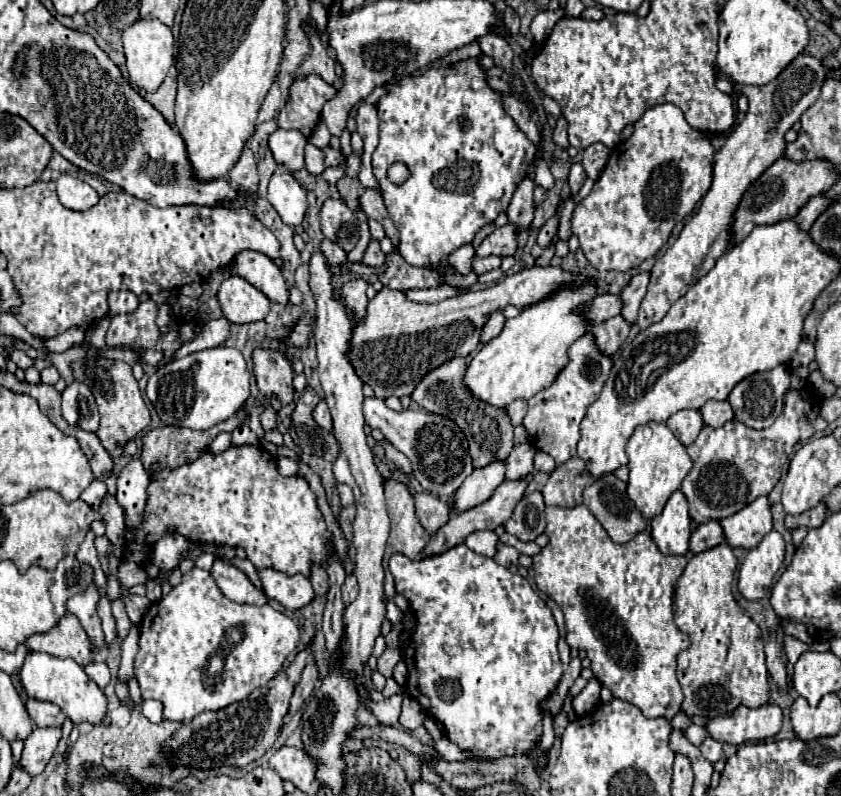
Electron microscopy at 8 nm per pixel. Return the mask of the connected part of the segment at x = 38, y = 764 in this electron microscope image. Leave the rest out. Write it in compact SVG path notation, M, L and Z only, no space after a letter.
M35 727L33 733L25 739L25 747L17 765L31 777L39 775L45 769L51 755L55 753L59 739L61 739L59 727L47 727L47 729Z

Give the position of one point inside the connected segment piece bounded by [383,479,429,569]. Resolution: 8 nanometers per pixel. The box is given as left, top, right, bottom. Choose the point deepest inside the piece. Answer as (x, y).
(407, 536)

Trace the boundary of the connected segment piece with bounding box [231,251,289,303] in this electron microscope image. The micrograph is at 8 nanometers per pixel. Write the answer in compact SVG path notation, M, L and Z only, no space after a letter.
M241 251L231 263L231 273L249 279L255 287L261 287L265 295L275 303L287 303L289 291L281 267L277 267L267 255L257 251Z

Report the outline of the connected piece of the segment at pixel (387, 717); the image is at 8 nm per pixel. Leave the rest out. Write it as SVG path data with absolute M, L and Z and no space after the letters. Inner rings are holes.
M365 687L365 699L361 699L361 703L377 717L381 725L397 725L401 713L401 701L403 701L403 693L397 693L389 699L383 699L383 703L373 703L367 687Z

